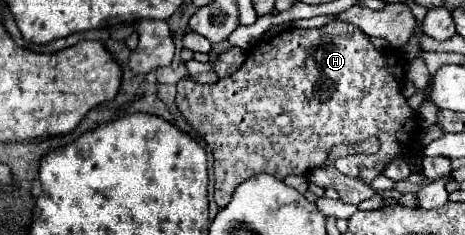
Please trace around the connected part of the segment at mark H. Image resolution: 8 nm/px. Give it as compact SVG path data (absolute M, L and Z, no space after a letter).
M334 20L322 28L302 30L288 28L268 42L258 42L246 50L244 64L216 84L198 84L188 76L176 84L176 106L184 120L208 142L214 154L214 200L224 208L236 186L246 178L266 172L278 180L288 174L306 174L326 162L334 144L354 144L376 136L380 150L376 154L352 154L334 162L334 168L346 176L360 176L360 168L372 168L382 162L384 166L394 160L414 134L420 130L414 122L416 114L400 94L400 80L404 76L406 58L398 50L380 52L372 46L370 38L360 28Z

